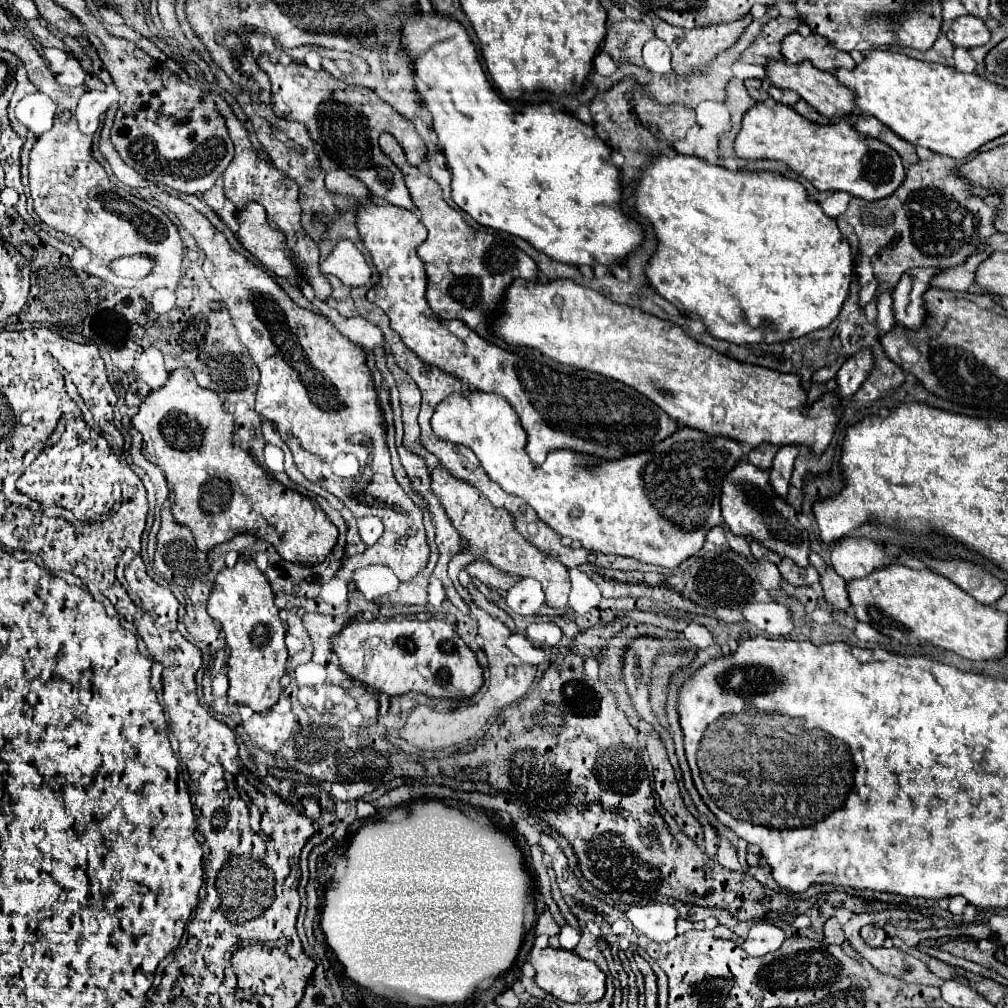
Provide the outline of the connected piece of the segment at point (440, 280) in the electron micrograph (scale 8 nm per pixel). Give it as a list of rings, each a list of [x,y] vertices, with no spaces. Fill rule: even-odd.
[[[389,132],[381,134],[379,146],[381,152],[389,156],[393,164],[403,172],[411,200],[421,212],[421,222],[429,232],[425,242],[417,248],[417,256],[423,260],[427,272],[425,296],[429,308],[437,318],[457,318],[463,320],[469,328],[477,330],[479,334],[485,334],[487,322],[491,314],[499,308],[505,288],[511,284],[513,278],[535,280],[537,264],[529,256],[525,256],[525,252],[521,252],[515,244],[501,240],[495,234],[485,232],[483,238],[475,238],[475,230],[461,218],[461,214],[455,208],[451,208],[443,200],[441,186],[433,178],[421,174],[415,166],[409,166],[403,148]]]

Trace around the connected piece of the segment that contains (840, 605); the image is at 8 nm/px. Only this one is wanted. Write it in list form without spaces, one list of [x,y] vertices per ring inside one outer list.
[[[817,552],[809,554],[809,562],[811,562],[811,566],[817,568],[817,572],[821,576],[825,602],[835,612],[847,612],[851,608],[851,602],[849,602],[849,596],[847,596],[847,590],[845,590],[845,580],[841,576],[837,576],[833,572],[833,568],[829,564],[825,564]]]

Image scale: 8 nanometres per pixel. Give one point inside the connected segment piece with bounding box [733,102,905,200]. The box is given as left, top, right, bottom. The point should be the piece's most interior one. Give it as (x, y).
(835, 157)

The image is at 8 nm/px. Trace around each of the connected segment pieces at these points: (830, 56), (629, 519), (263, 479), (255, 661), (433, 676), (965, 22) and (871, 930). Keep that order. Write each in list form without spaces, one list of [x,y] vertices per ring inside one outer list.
[[[797,32],[787,34],[781,40],[781,54],[787,62],[799,64],[803,60],[809,60],[813,66],[827,72],[835,68],[847,68],[847,70],[855,68],[855,62],[847,52],[837,50],[833,42],[817,34],[811,34],[811,36],[801,36]]]
[[[481,390],[449,394],[437,406],[431,426],[441,440],[471,448],[487,476],[507,494],[519,496],[523,502],[527,502],[537,512],[539,520],[555,530],[561,538],[577,542],[589,552],[627,556],[663,568],[677,568],[683,560],[701,550],[707,530],[721,522],[719,498],[723,478],[737,466],[739,460],[745,458],[745,446],[733,438],[709,436],[701,430],[679,426],[675,434],[661,440],[651,450],[635,456],[597,460],[597,464],[587,466],[589,456],[573,450],[551,450],[545,464],[535,468],[523,450],[523,428],[509,402],[497,394],[485,394]]]
[[[177,368],[171,372],[167,384],[143,400],[131,422],[133,428],[143,434],[143,456],[159,466],[167,478],[173,518],[177,524],[187,526],[193,532],[199,550],[207,552],[237,534],[253,534],[273,544],[283,560],[297,562],[301,566],[315,566],[321,564],[337,544],[337,528],[315,500],[279,484],[257,462],[253,462],[249,452],[243,452],[235,446],[233,418],[223,412],[217,392],[201,388],[195,382],[193,372],[187,368]]]
[[[241,554],[233,568],[223,568],[217,574],[211,590],[207,612],[217,620],[227,636],[229,646],[229,690],[227,698],[233,704],[249,706],[253,712],[269,710],[281,696],[281,676],[285,674],[287,648],[283,642],[285,630],[279,620],[279,608],[273,602],[273,592],[267,578],[257,570],[251,554]]]
[[[389,620],[389,622],[351,622],[339,634],[333,636],[333,650],[341,660],[341,668],[367,688],[375,688],[387,696],[401,696],[407,692],[419,692],[425,696],[461,700],[473,696],[483,684],[483,670],[475,658],[475,652],[455,634],[453,626],[445,620]]]
[[[965,14],[953,20],[951,30],[947,32],[947,38],[953,42],[953,46],[975,48],[989,42],[989,28],[981,18]]]
[[[863,926],[863,928],[861,928],[861,938],[863,938],[863,940],[869,944],[869,946],[879,948],[879,946],[883,946],[883,942],[885,942],[887,934],[883,932],[883,928],[875,928],[875,926]]]

